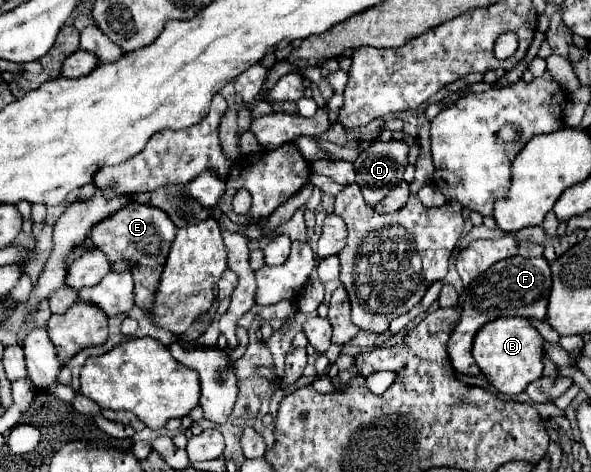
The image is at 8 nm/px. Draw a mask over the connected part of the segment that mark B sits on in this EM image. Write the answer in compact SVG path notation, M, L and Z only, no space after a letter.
M498 318L484 324L474 336L472 354L482 374L502 394L520 394L526 386L542 376L542 342L544 338L526 318Z

